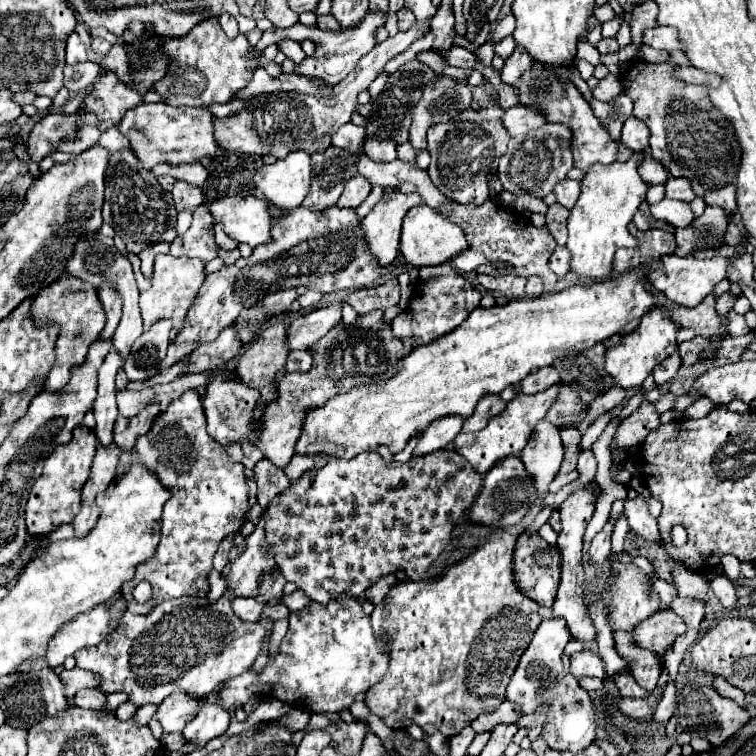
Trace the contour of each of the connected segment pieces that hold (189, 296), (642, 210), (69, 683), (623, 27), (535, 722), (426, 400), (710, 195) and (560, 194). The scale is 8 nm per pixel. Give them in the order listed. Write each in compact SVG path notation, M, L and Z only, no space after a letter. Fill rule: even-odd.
M158 255L154 261L154 273L150 279L150 289L140 293L140 311L144 319L144 329L148 331L160 319L172 319L172 327L178 331L182 329L182 321L196 297L200 285L204 283L204 265L198 259L188 257L172 257L172 255Z
M644 201L640 207L638 207L638 211L636 211L636 215L634 215L634 225L636 225L636 229L640 229L640 231L644 231L644 229L650 229L650 227L662 227L662 229L666 229L666 231L670 231L670 233L674 233L674 227L670 227L670 225L666 225L664 221L654 221L654 217L650 217L650 211L648 211L648 203Z
M78 667L70 669L70 671L62 671L60 673L60 681L64 683L66 691L70 691L70 695L74 697L74 693L78 693L80 689L86 687L98 687L98 677L94 677L94 673L90 671L82 671Z
M622 12L619 15L619 19L620 19L620 29L615 38L618 42L619 47L622 48L631 43L631 33L630 27L624 21L624 12Z
M547 705L539 706L532 715L524 715L520 717L516 724L519 728L526 728L531 741L534 741L540 735L543 725L547 718Z
M640 265L636 269L630 269L614 279L606 279L606 281L586 281L582 285L572 285L568 289L562 289L558 293L552 293L552 295L540 295L540 297L522 297L522 299L512 299L508 305L504 307L490 307L490 309L474 309L474 313L470 313L470 317L458 327L454 329L454 333L450 333L450 337L442 337L442 341L432 341L430 345L422 345L418 349L412 349L412 353L408 353L406 357L402 357L398 361L398 371L394 377L386 379L386 381L378 381L378 383L370 383L370 385L362 385L362 387L354 387L350 389L348 393L338 393L336 397L328 399L326 405L322 407L312 407L312 409L304 409L304 419L302 419L302 433L300 433L300 439L296 443L296 453L304 453L304 455L314 455L314 453L328 453L328 455L338 455L342 459L350 459L350 457L356 457L358 453L364 453L364 451L376 451L378 445L388 445L392 453L398 453L404 449L406 441L418 433L420 429L426 429L434 419L442 417L442 415L452 415L452 413L458 413L462 417L470 417L470 413L474 411L478 399L484 395L484 393L500 393L502 389L506 389L508 385L516 385L518 381L522 381L534 367L540 369L540 367L550 367L558 357L566 355L568 351L584 351L584 349L590 349L594 347L596 343L602 343L604 339L616 335L622 331L622 327L626 323L630 323L632 319L640 319L642 315L646 315L652 307L656 305L656 295L654 291L648 287L648 281L646 281L646 265Z
M726 185L726 187L714 189L714 191L704 191L704 201L706 201L706 205L720 205L726 213L734 213L736 211L734 185Z
M562 179L556 187L554 187L554 195L558 199L558 203L566 205L568 209L574 207L574 203L580 197L580 183L572 181L572 179Z

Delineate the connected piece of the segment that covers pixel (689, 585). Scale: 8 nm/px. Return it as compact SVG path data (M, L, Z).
M674 569L674 579L678 585L678 597L694 597L706 605L706 595L708 595L706 577L684 569Z

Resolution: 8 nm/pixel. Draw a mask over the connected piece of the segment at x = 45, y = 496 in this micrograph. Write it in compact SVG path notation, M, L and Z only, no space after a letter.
M76 427L72 439L66 445L58 445L52 455L44 461L44 471L32 485L24 519L30 535L46 535L62 523L72 523L80 509L80 489L90 475L90 465L96 453L96 437L86 427Z

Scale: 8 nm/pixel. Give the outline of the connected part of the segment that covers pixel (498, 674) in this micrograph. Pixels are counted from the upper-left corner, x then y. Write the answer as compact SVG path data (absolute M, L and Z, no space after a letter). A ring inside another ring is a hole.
M494 531L490 535L490 539L486 539L484 543L480 543L474 551L470 551L464 559L452 563L446 567L444 575L442 577L436 577L436 579L418 579L418 581L412 581L410 577L402 579L394 589L390 589L390 593L386 595L386 601L384 601L384 631L390 639L390 667L384 675L384 679L378 683L378 685L372 685L370 691L366 691L366 697L364 697L364 703L368 705L368 709L378 715L388 727L392 729L400 729L400 727L408 727L412 723L420 725L424 733L428 735L434 734L434 731L442 731L446 737L452 737L456 733L460 733L466 725L470 725L480 713L490 713L490 711L496 711L498 705L504 701L504 691L506 691L506 685L518 665L518 659L520 659L520 653L528 647L534 631L538 629L542 617L538 615L538 603L532 601L526 593L520 591L520 587L516 585L516 579L514 579L514 545L516 545L516 535L508 533L508 531Z

